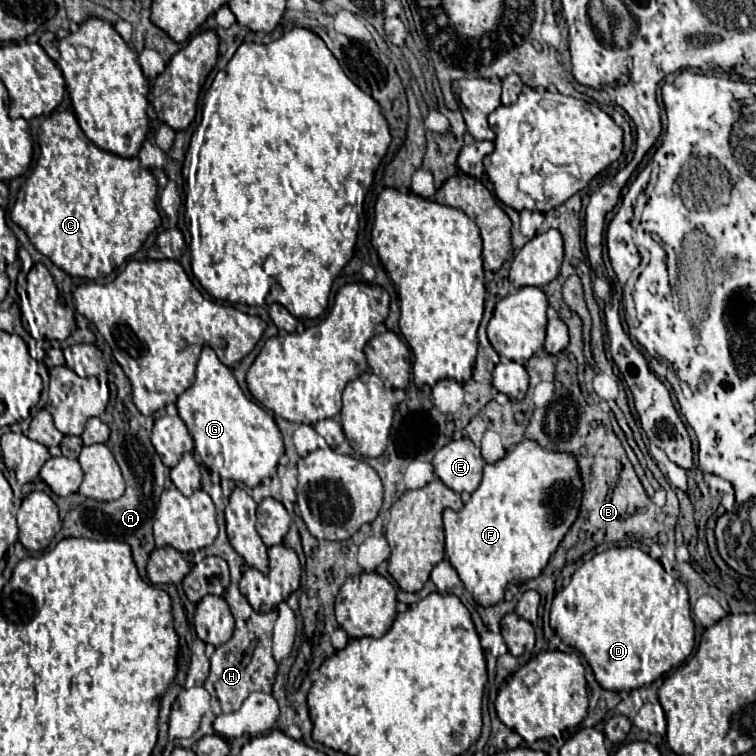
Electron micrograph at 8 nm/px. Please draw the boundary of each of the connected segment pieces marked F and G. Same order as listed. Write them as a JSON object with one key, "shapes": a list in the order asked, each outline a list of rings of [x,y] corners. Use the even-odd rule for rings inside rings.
{"shapes":[[[[523,440],[509,448],[501,460],[485,464],[483,480],[471,494],[469,502],[459,512],[449,508],[443,512],[447,560],[459,572],[465,590],[471,592],[475,602],[481,606],[493,606],[503,600],[509,584],[519,584],[527,574],[537,578],[577,520],[581,498],[583,482],[579,462],[571,452],[553,452],[539,446],[535,440]]],[[[211,346],[203,348],[197,362],[195,384],[179,396],[177,410],[195,440],[195,452],[201,456],[201,462],[221,478],[253,488],[277,472],[285,448],[273,416],[243,394],[233,372],[217,358]],[[219,456],[223,464],[219,464]]]]}

